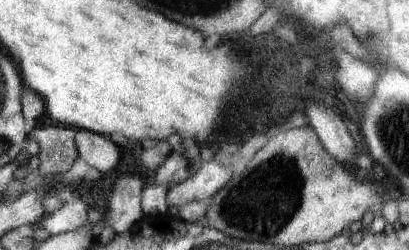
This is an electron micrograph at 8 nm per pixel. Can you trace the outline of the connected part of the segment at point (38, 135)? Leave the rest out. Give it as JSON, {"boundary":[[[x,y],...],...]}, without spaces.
{"boundary":[[[37,126],[31,136],[41,147],[40,154],[33,161],[35,174],[57,174],[62,176],[71,169],[79,157],[76,135],[79,129],[63,126]]]}

